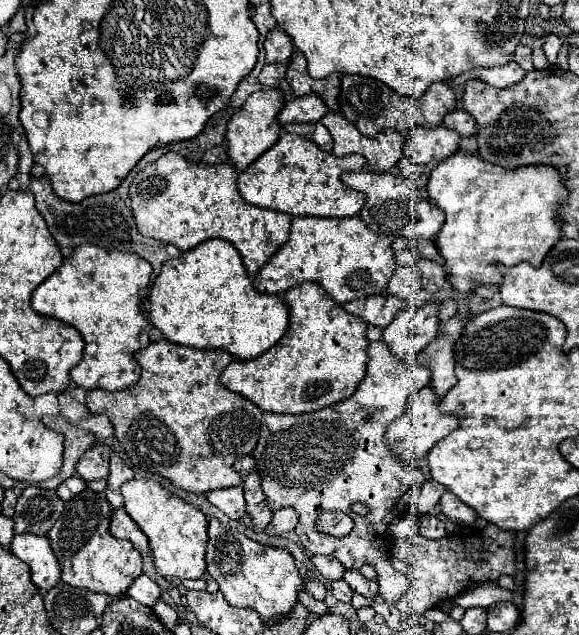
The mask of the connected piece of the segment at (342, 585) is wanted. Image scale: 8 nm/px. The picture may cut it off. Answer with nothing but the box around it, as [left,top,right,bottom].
[330,581,352,603]

